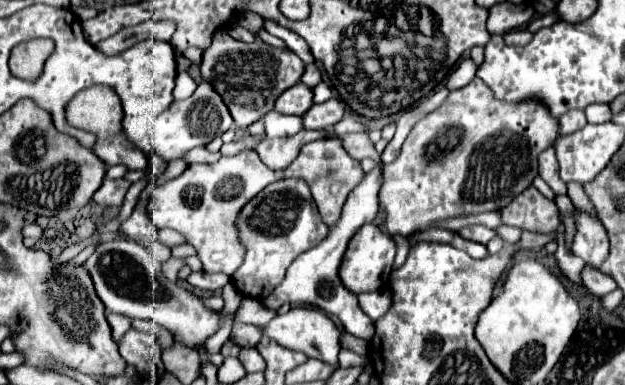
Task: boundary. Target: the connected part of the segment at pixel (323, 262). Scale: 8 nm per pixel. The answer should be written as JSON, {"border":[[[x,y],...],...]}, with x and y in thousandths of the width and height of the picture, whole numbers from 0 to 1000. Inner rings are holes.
{"border":[[[579,468],[560,504],[557,504],[557,519],[547,540],[547,556],[541,566],[538,582],[528,587],[525,597],[525,613],[502,644],[496,644],[493,655],[480,660],[467,691],[461,696],[458,706],[458,722],[454,722],[454,738],[448,738],[429,774],[419,779],[419,790],[426,800],[448,800],[454,784],[474,784],[474,790],[499,790],[512,805],[518,805],[522,816],[528,821],[538,821],[550,857],[570,878],[579,878],[586,888],[595,883],[598,873],[598,836],[576,805],[576,790],[573,790],[573,764],[560,758],[557,748],[550,748],[544,717],[541,717],[541,701],[544,701],[544,686],[547,686],[547,670],[550,670],[550,655],[554,655],[554,639],[560,629],[560,618],[570,608],[570,597],[586,582],[586,577],[595,577],[605,556],[605,494],[608,483],[592,483],[589,468]]]}

